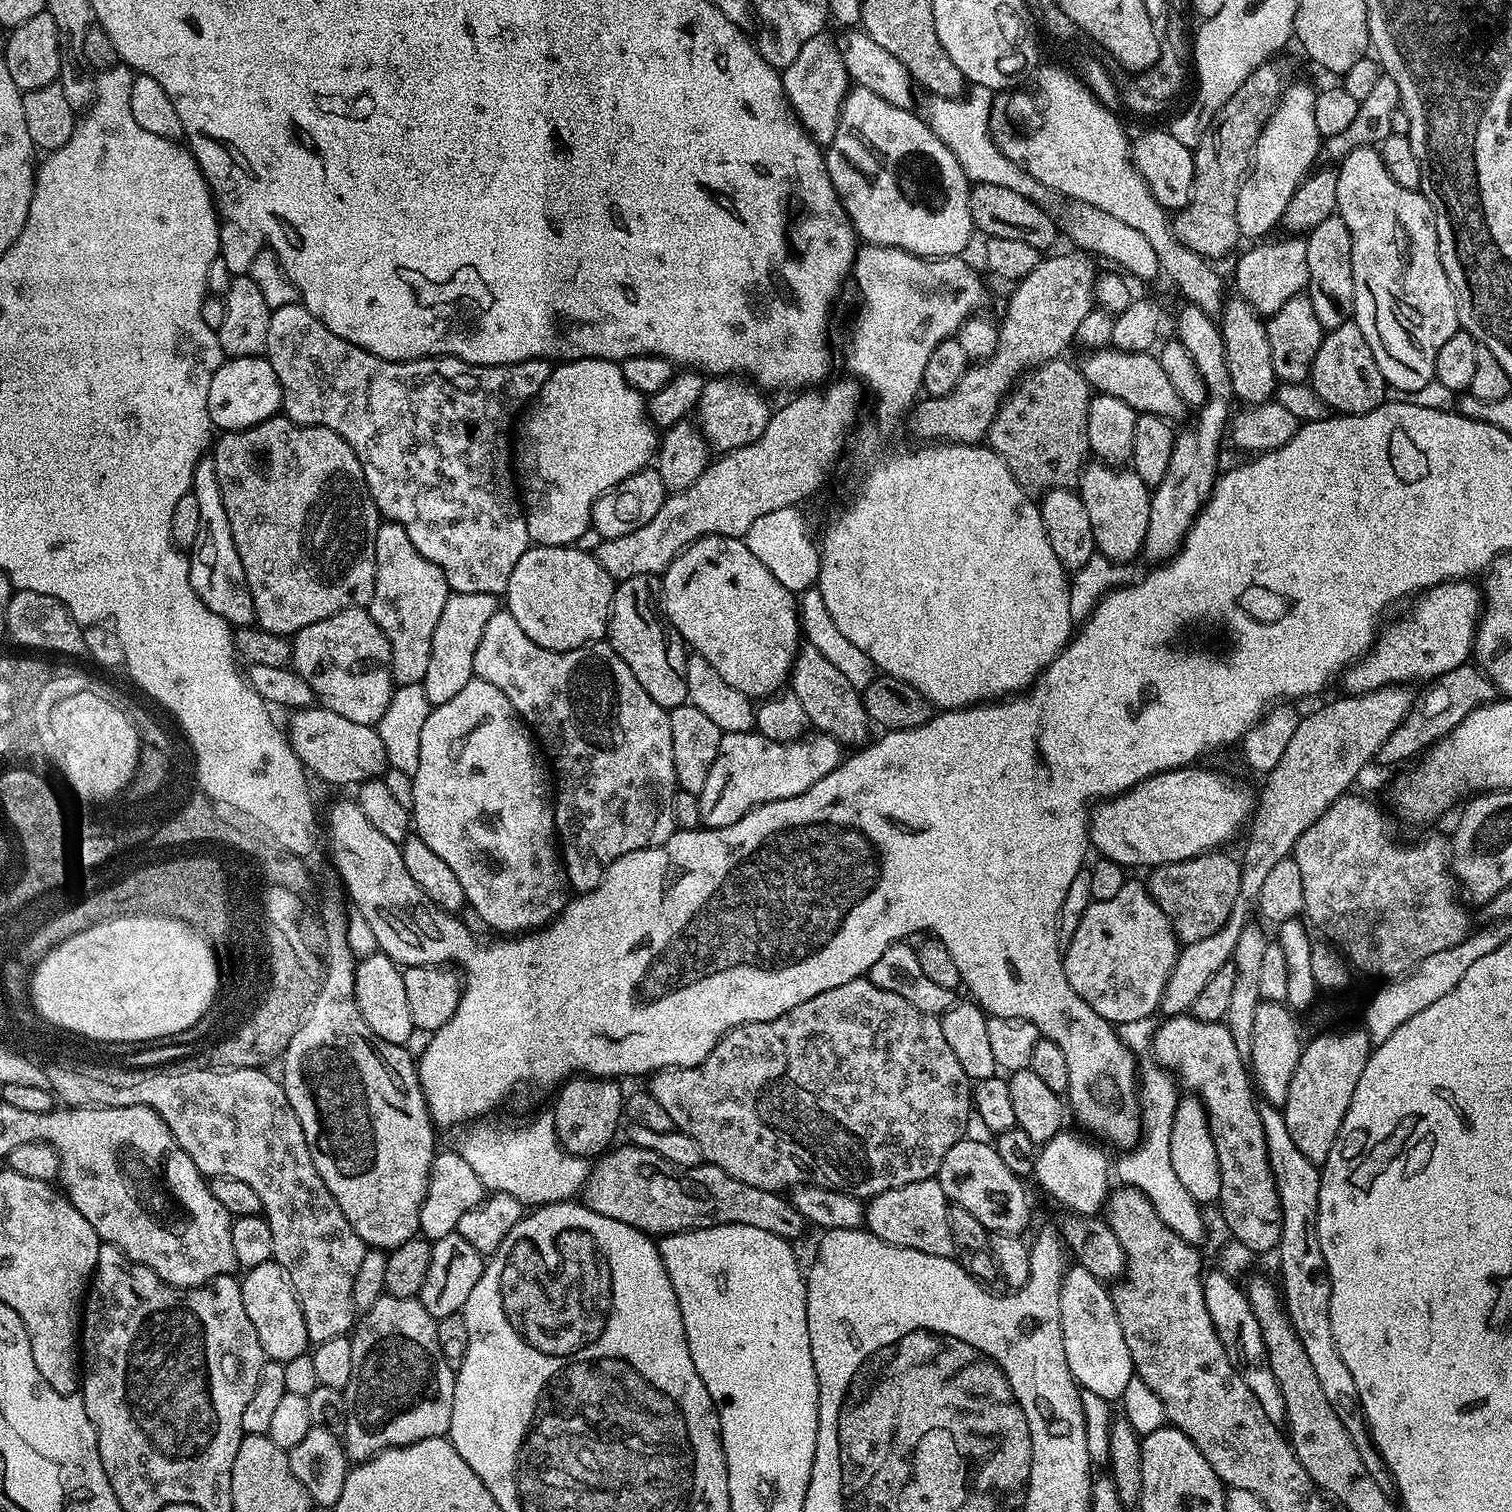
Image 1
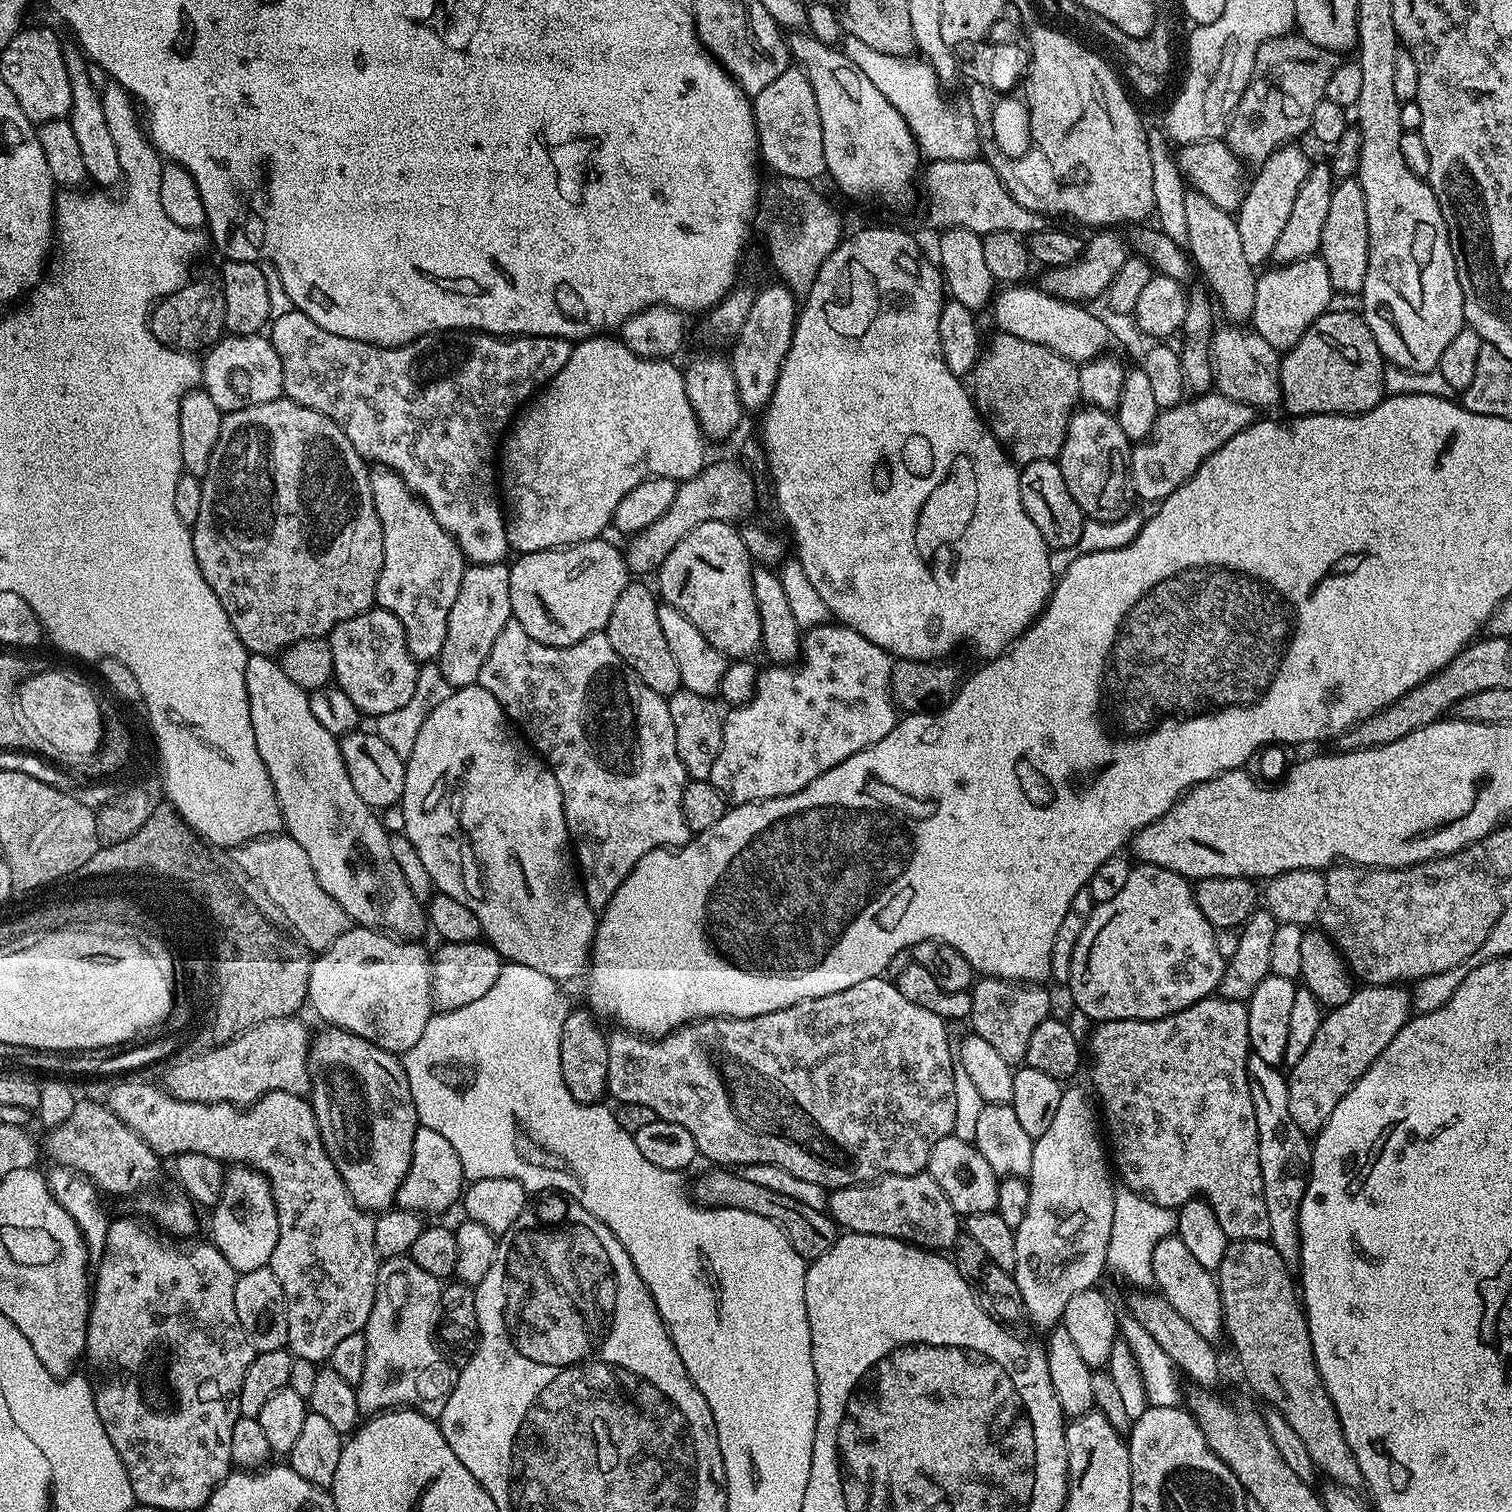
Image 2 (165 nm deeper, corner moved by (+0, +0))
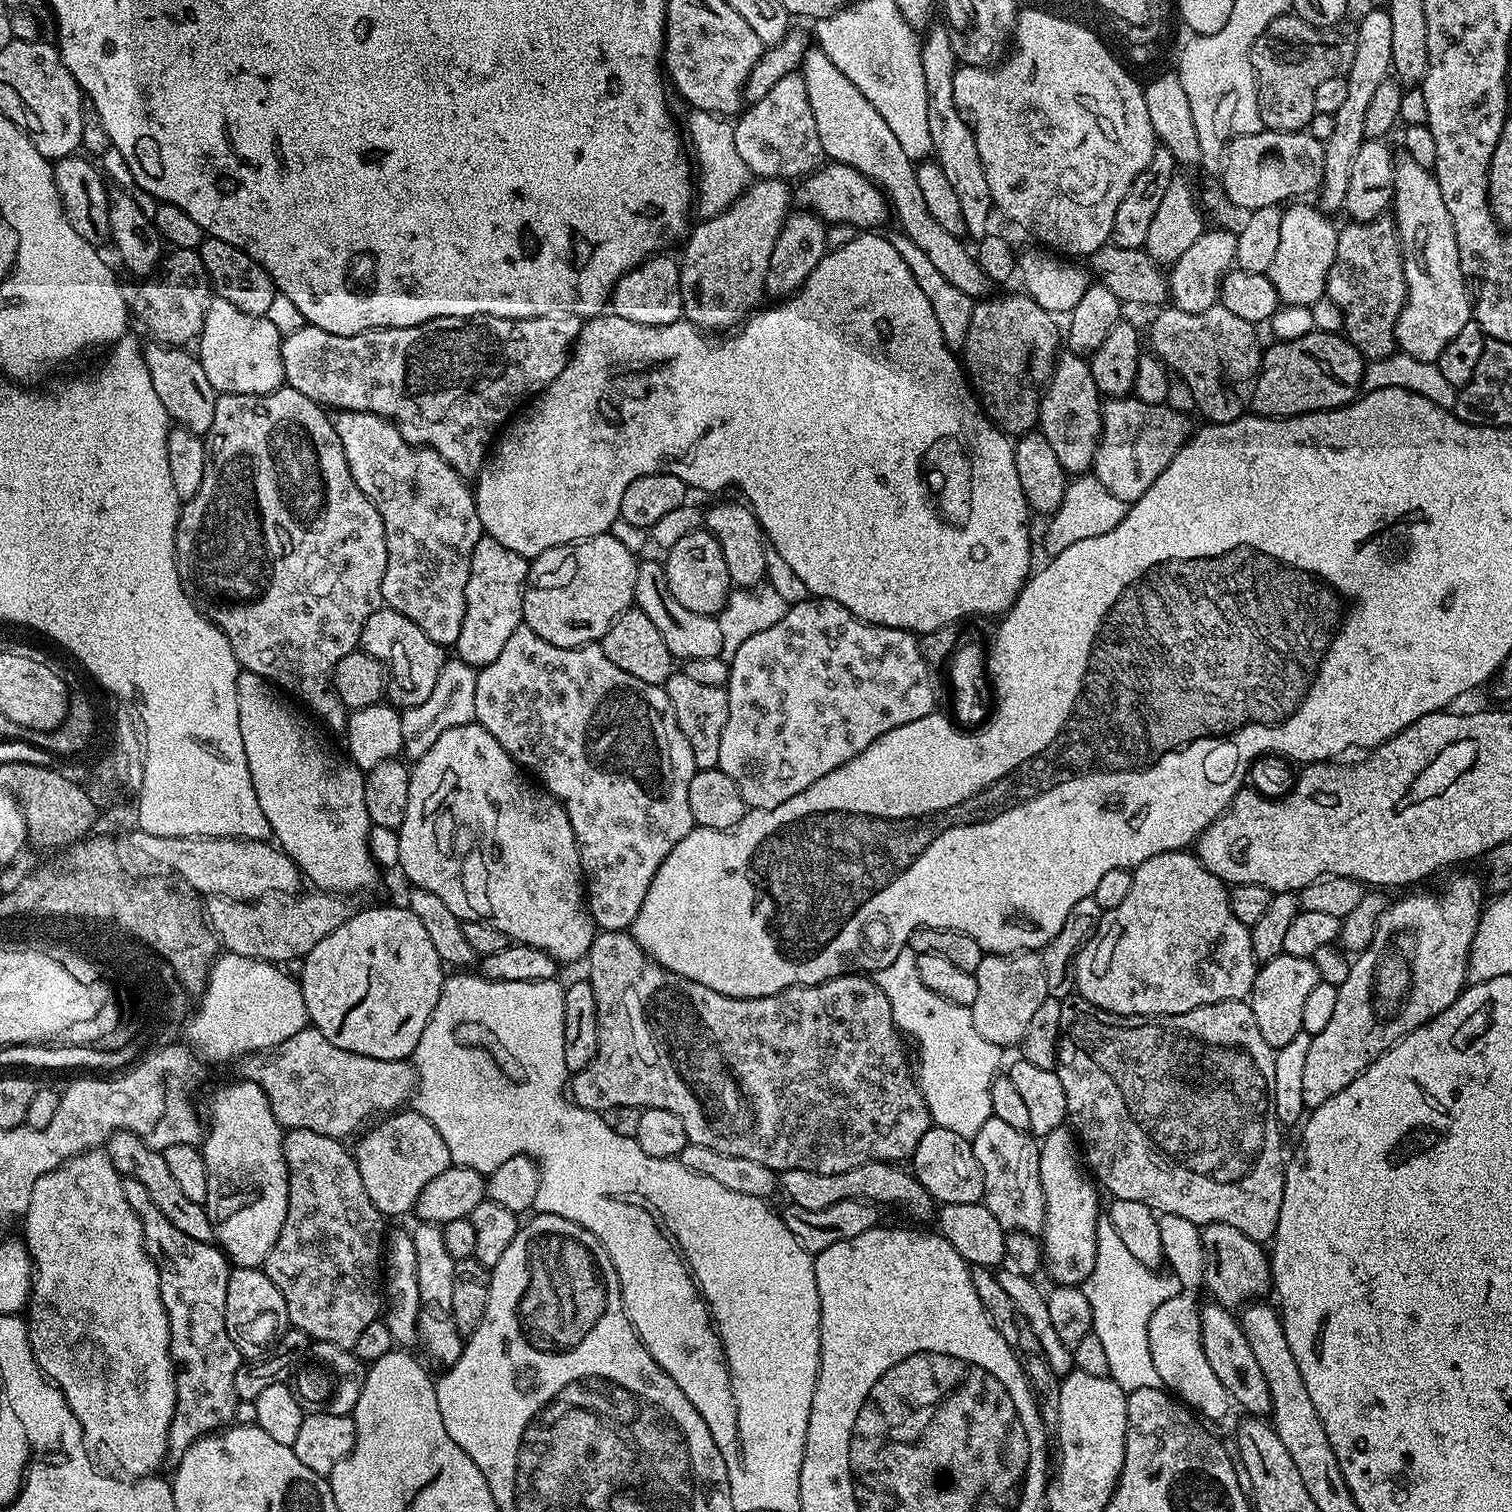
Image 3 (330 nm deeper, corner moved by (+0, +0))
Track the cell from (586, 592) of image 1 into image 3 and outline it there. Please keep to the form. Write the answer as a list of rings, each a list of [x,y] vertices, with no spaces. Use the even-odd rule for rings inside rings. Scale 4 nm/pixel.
[[[611,534],[577,540],[574,544],[559,544],[538,554],[528,565],[528,580],[524,584],[523,623],[538,638],[563,648],[580,648],[583,644],[603,641],[612,623],[634,604],[634,582],[638,560]]]

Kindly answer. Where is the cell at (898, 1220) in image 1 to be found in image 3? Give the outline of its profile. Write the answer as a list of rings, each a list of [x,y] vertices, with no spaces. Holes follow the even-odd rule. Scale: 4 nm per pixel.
[[[877,1162],[874,1164],[863,1164],[854,1166],[854,1170],[835,1172],[834,1174],[818,1174],[810,1170],[798,1170],[791,1168],[779,1173],[778,1184],[789,1197],[791,1203],[798,1206],[806,1206],[806,1210],[822,1210],[826,1206],[834,1206],[838,1202],[847,1200],[866,1200],[869,1204],[885,1206],[889,1204],[892,1208],[901,1208],[912,1220],[933,1219],[934,1201],[921,1184],[916,1181],[911,1171],[904,1172],[900,1166],[893,1166],[888,1162]]]

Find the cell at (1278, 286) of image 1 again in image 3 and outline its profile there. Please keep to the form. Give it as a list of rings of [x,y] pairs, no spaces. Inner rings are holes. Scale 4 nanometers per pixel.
[[[1383,7],[1372,8],[1360,20],[1360,25],[1354,28],[1356,49],[1354,62],[1346,77],[1346,99],[1342,106],[1332,116],[1334,130],[1330,138],[1323,141],[1324,169],[1322,182],[1318,193],[1318,207],[1325,214],[1340,212],[1346,202],[1346,190],[1350,190],[1350,166],[1354,166],[1354,158],[1358,158],[1358,150],[1364,145],[1366,130],[1366,109],[1370,107],[1372,95],[1378,86],[1389,79],[1392,67],[1392,51],[1390,50],[1390,14]]]

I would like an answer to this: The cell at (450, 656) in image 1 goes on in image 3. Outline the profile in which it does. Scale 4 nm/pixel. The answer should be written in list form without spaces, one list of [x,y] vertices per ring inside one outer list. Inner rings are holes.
[[[481,535],[474,546],[474,554],[470,558],[470,578],[466,582],[466,614],[454,645],[455,655],[470,667],[479,670],[494,662],[502,646],[506,646],[510,634],[522,627],[522,602],[529,563],[529,557],[514,554],[514,550],[486,535]]]

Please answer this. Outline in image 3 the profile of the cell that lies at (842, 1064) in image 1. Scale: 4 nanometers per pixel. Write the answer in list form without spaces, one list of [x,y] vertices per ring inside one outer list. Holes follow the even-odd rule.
[[[597,931],[594,942],[590,946],[586,957],[586,965],[588,964],[588,973],[586,979],[592,985],[594,990],[594,1006],[598,1010],[598,1050],[594,1054],[594,1058],[590,1062],[590,1066],[586,1066],[580,1072],[575,1073],[570,1080],[570,1099],[578,1106],[582,1106],[591,1112],[604,1113],[610,1110],[610,1106],[634,1106],[641,1110],[645,1108],[657,1108],[658,1110],[670,1110],[670,1114],[682,1121],[682,1126],[686,1126],[686,1134],[688,1135],[689,1144],[697,1144],[698,1146],[710,1146],[710,1150],[718,1150],[718,1154],[734,1154],[734,1158],[750,1158],[750,1162],[762,1162],[762,1166],[772,1169],[773,1172],[779,1174],[797,1168],[798,1170],[810,1170],[818,1174],[834,1174],[835,1172],[845,1172],[846,1170],[854,1170],[854,1166],[862,1166],[863,1164],[874,1164],[877,1162],[904,1162],[912,1157],[914,1150],[918,1146],[918,1142],[922,1138],[922,1134],[926,1134],[926,1130],[930,1127],[930,1117],[928,1115],[928,1107],[924,1101],[924,1096],[914,1079],[914,1068],[910,1063],[910,1052],[904,1049],[906,1045],[905,1037],[894,1022],[894,1014],[892,1013],[892,1003],[886,998],[886,994],[882,994],[882,990],[877,986],[875,979],[869,978],[864,974],[849,974],[839,976],[833,980],[827,980],[821,984],[803,984],[797,988],[787,988],[778,994],[770,994],[762,998],[742,998],[735,1000],[732,996],[727,996],[721,992],[710,990],[710,986],[706,986],[702,982],[694,982],[685,976],[674,974],[670,970],[666,970],[661,964],[657,964],[655,960],[651,960],[648,955],[638,946],[636,939],[632,937],[631,931],[623,932],[605,932]]]

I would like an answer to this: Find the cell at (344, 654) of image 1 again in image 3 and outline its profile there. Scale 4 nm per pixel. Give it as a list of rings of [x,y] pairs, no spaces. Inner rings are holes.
[[[382,606],[366,618],[366,626],[362,626],[360,635],[360,648],[367,656],[384,665],[387,699],[401,709],[418,706],[430,698],[446,659],[445,649],[441,645],[426,638],[426,634],[422,634],[422,630],[418,630],[406,614],[398,614],[398,610],[387,606]]]

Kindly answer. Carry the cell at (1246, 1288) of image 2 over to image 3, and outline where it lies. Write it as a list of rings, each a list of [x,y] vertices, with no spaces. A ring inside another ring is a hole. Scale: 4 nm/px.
[[[1226,1222],[1203,1225],[1200,1238],[1204,1251],[1203,1287],[1212,1291],[1211,1299],[1215,1303],[1236,1310],[1249,1302],[1267,1297],[1264,1296],[1267,1292],[1269,1295],[1272,1288],[1272,1266],[1269,1253],[1260,1249],[1263,1248],[1261,1241],[1242,1234],[1242,1230],[1234,1226],[1226,1226]]]

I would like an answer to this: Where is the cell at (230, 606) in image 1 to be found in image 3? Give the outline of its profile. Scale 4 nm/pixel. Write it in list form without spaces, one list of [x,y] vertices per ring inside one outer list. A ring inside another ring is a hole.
[[[149,343],[143,349],[146,370],[150,370],[150,378],[154,382],[154,394],[158,394],[158,402],[166,406],[169,417],[179,427],[185,428],[195,436],[203,437],[214,426],[214,406],[218,393],[206,378],[206,370],[202,370],[199,359],[192,356],[183,347],[168,347],[165,344]]]

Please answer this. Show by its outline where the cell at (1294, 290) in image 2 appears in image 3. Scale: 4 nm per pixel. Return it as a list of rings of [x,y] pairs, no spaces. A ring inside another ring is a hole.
[[[1296,202],[1288,207],[1282,211],[1282,238],[1278,238],[1278,251],[1266,274],[1274,282],[1274,290],[1278,290],[1281,305],[1316,306],[1326,296],[1328,271],[1334,266],[1334,254],[1338,250],[1338,228],[1319,207],[1311,208],[1308,202]]]

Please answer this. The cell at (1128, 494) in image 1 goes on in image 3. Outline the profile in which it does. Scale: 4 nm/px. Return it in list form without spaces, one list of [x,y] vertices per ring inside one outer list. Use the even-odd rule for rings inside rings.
[[[1064,350],[1056,357],[1052,377],[1040,397],[1038,431],[1050,442],[1065,473],[1084,474],[1095,465],[1102,430],[1102,394],[1094,382],[1091,363],[1083,355]]]

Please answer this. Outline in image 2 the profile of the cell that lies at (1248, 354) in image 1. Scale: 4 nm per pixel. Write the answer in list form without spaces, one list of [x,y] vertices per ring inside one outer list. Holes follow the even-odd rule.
[[[1188,190],[1186,198],[1186,219],[1189,240],[1186,251],[1197,273],[1208,279],[1214,295],[1220,299],[1220,308],[1232,322],[1251,321],[1254,310],[1254,290],[1257,273],[1250,262],[1246,262],[1242,241],[1238,234],[1235,215],[1222,206],[1214,206],[1210,198],[1195,190]]]

